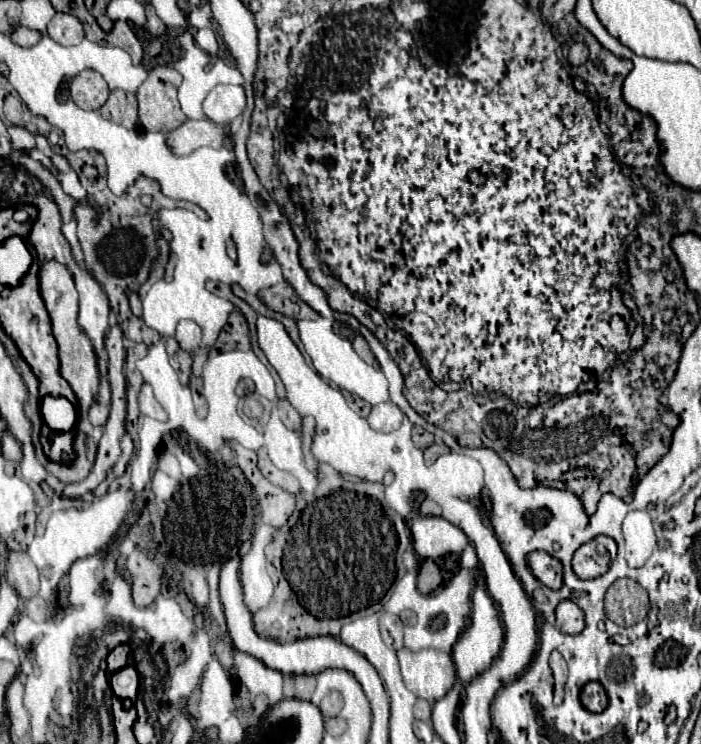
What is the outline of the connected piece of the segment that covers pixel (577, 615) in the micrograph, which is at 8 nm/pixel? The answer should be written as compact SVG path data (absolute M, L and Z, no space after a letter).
M571 600L559 602L555 614L557 614L557 628L565 634L579 634L585 628L583 610Z

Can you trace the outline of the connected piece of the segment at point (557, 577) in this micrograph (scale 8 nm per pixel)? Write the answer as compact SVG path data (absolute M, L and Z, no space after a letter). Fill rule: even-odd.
M535 550L527 554L527 564L533 572L533 576L547 588L557 590L563 584L563 572L561 572L561 562L553 556L549 556L543 550Z

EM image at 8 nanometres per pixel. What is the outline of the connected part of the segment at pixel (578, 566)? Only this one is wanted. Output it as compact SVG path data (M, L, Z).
M597 536L577 548L573 556L573 572L583 578L599 578L609 570L611 560L617 556L617 544L609 536Z

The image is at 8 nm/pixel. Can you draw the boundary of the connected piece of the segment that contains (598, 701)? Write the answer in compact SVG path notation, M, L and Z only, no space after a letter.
M587 682L581 690L581 704L591 712L603 712L607 708L607 694L599 682Z

